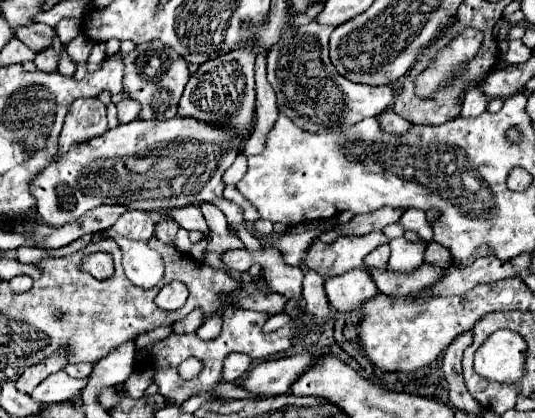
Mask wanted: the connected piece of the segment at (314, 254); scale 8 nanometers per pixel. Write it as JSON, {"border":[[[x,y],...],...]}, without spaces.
{"border":[[[380,231],[362,237],[340,237],[334,243],[314,241],[308,247],[304,263],[308,265],[308,269],[318,271],[322,277],[338,275],[348,269],[362,267],[364,257],[384,243],[388,243],[388,239],[380,235]]]}

